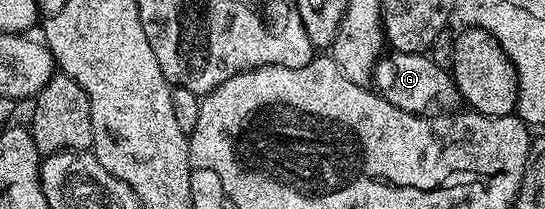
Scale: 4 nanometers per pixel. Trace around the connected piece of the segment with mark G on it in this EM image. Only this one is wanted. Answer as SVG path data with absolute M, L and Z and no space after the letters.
M385 52L372 69L371 85L377 94L382 95L390 104L402 108L402 112L431 115L436 112L452 112L461 101L456 81L451 73L434 64L427 53Z

